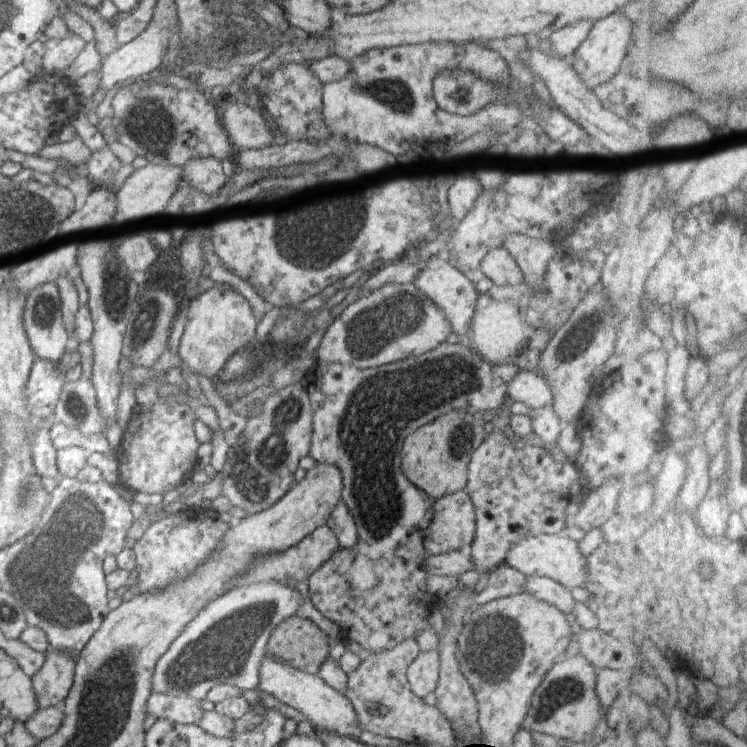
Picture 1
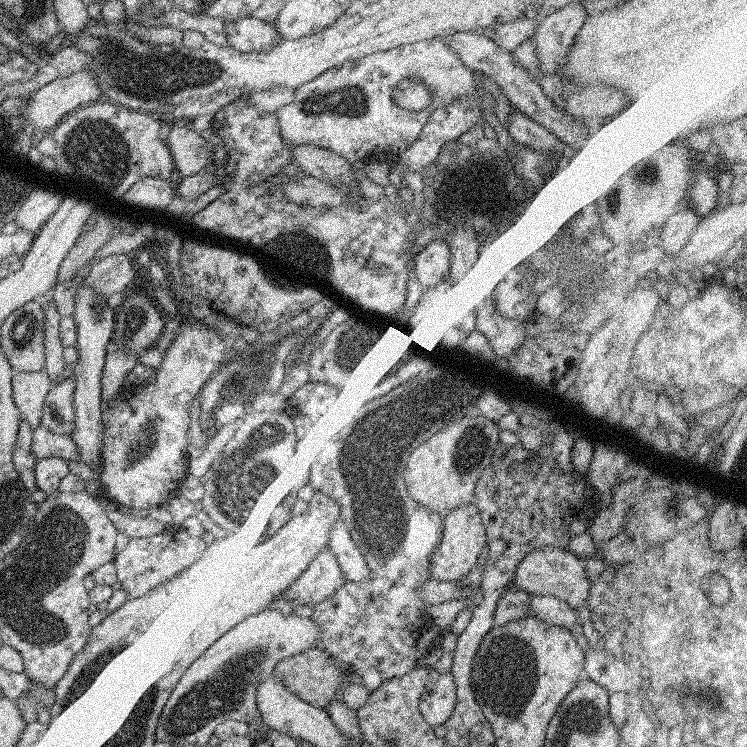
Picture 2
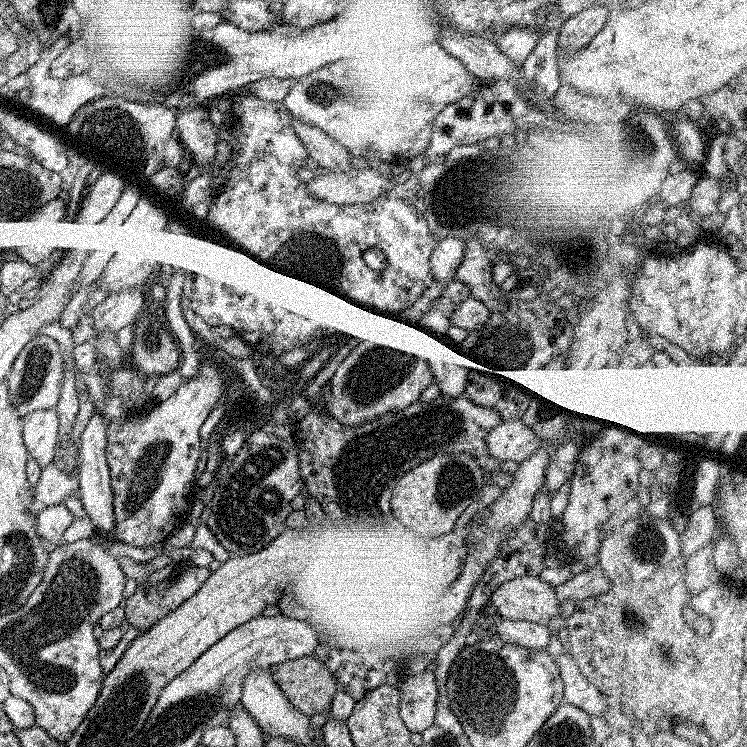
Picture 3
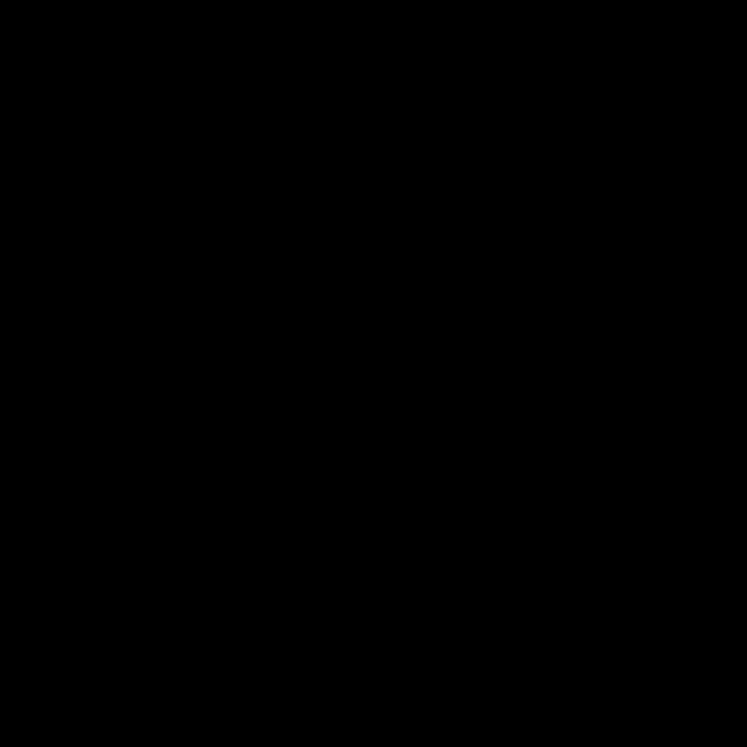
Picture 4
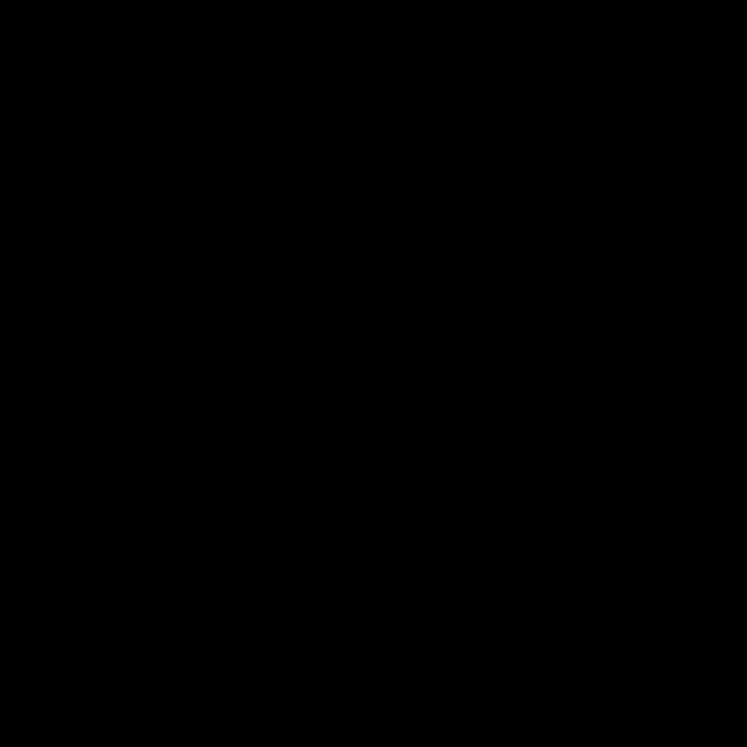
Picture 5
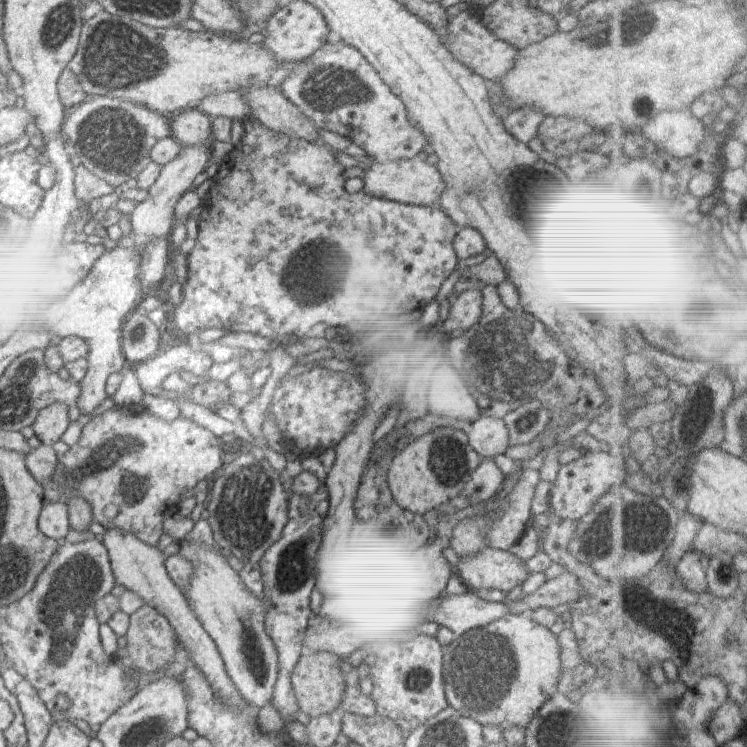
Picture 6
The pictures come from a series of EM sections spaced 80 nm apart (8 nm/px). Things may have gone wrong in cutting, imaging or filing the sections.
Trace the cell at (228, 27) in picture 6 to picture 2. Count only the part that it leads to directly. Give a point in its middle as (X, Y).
(251, 35)

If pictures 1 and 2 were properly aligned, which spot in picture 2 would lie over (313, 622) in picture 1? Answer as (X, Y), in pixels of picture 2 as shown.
(316, 654)

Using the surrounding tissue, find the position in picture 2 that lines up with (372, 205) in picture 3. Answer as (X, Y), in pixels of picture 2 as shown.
(360, 207)

